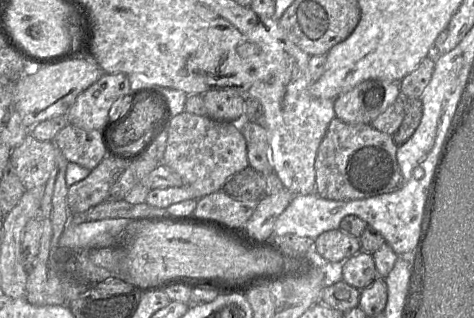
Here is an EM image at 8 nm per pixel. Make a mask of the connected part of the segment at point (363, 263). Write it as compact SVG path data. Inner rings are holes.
M360 251L342 263L342 280L361 290L368 287L377 277L372 253Z

